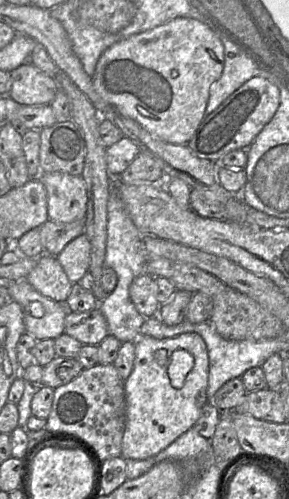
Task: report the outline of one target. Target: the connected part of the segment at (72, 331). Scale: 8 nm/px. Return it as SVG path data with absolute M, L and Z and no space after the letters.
M98 307L82 313L68 311L64 326L64 333L83 345L99 345L109 335L107 321Z

